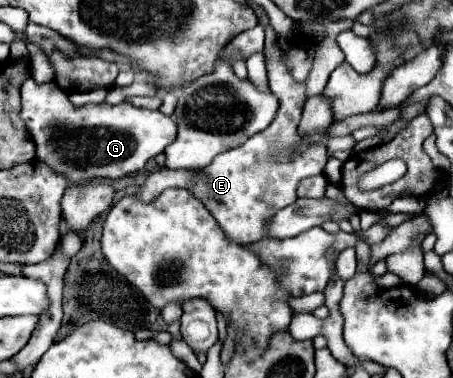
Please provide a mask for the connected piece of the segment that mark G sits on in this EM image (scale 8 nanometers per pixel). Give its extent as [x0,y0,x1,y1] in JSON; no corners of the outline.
[20,76,178,184]

